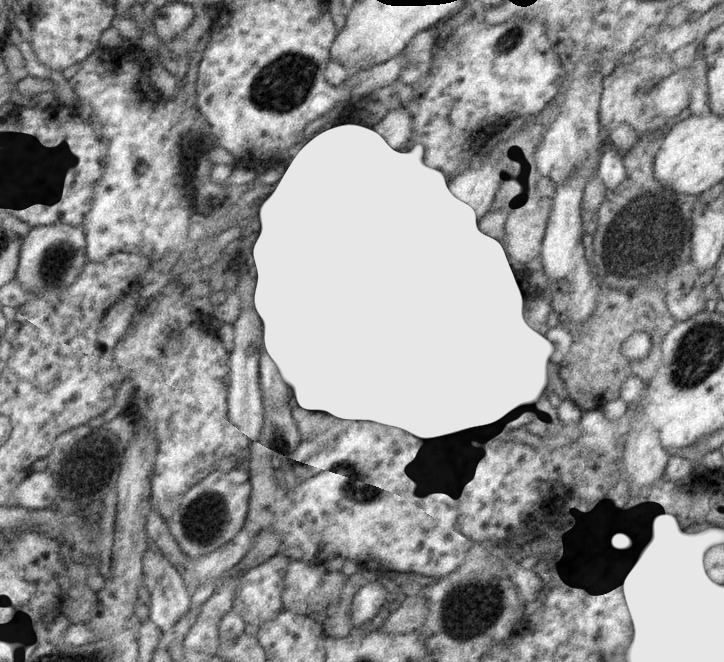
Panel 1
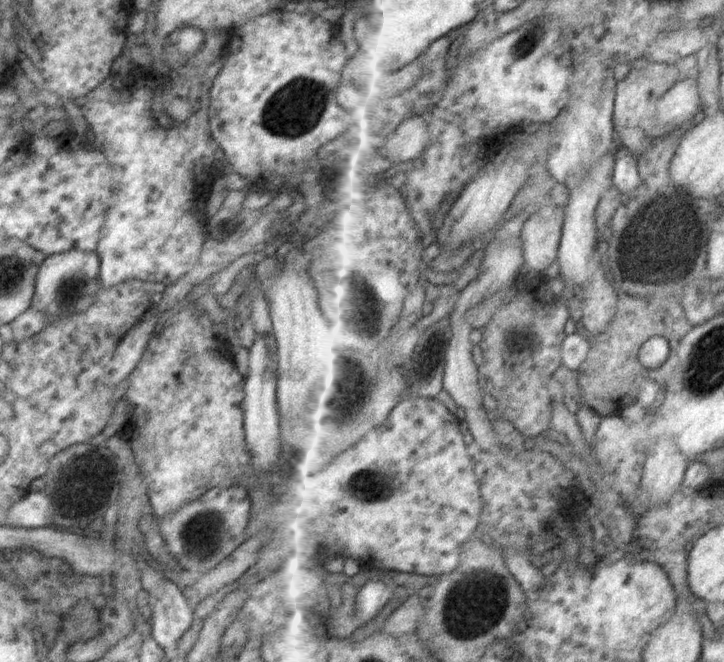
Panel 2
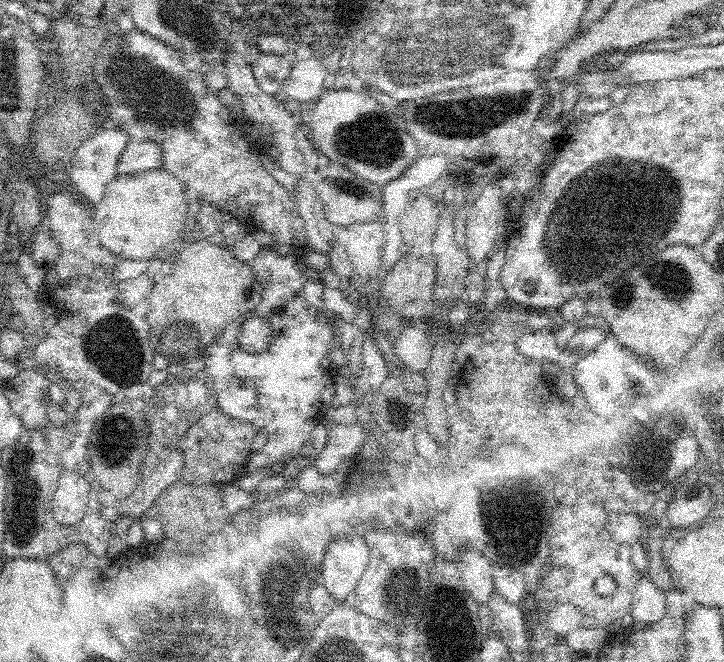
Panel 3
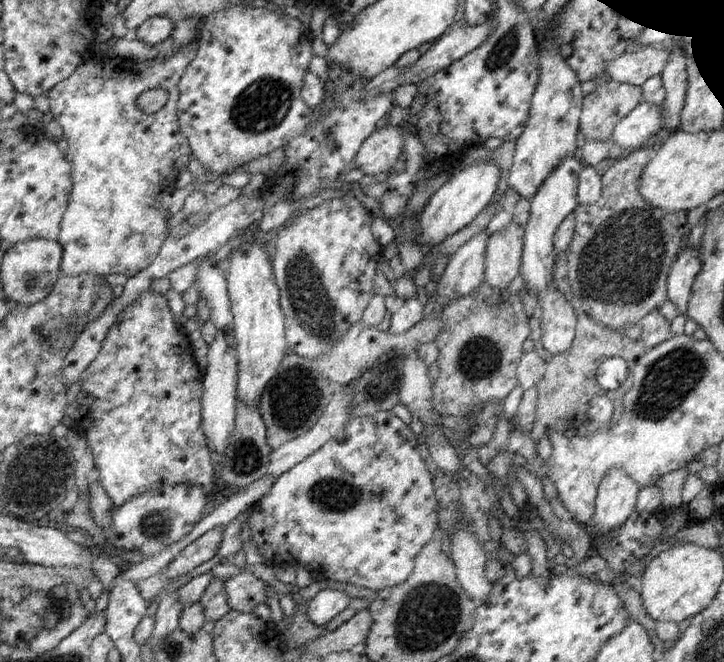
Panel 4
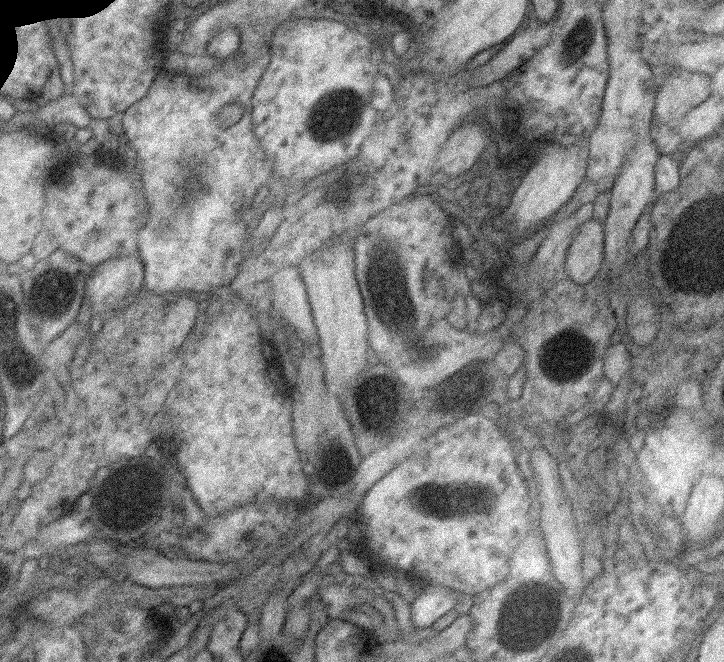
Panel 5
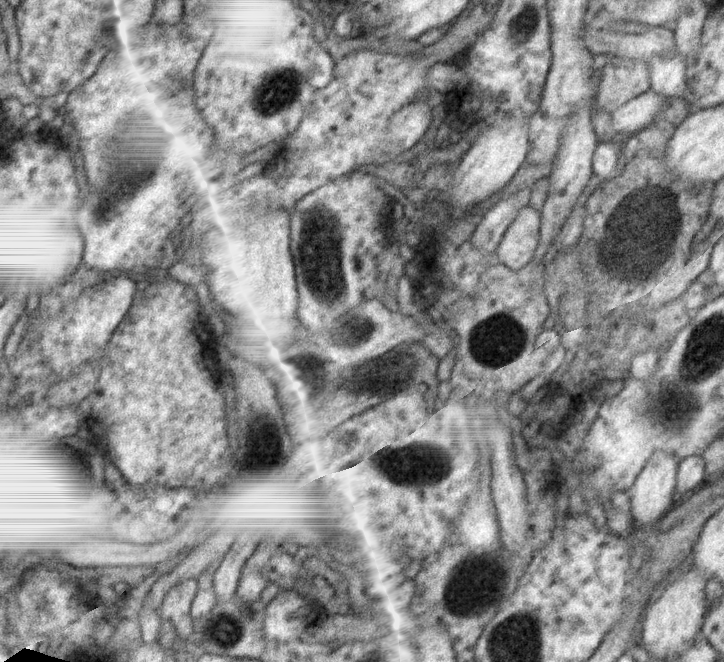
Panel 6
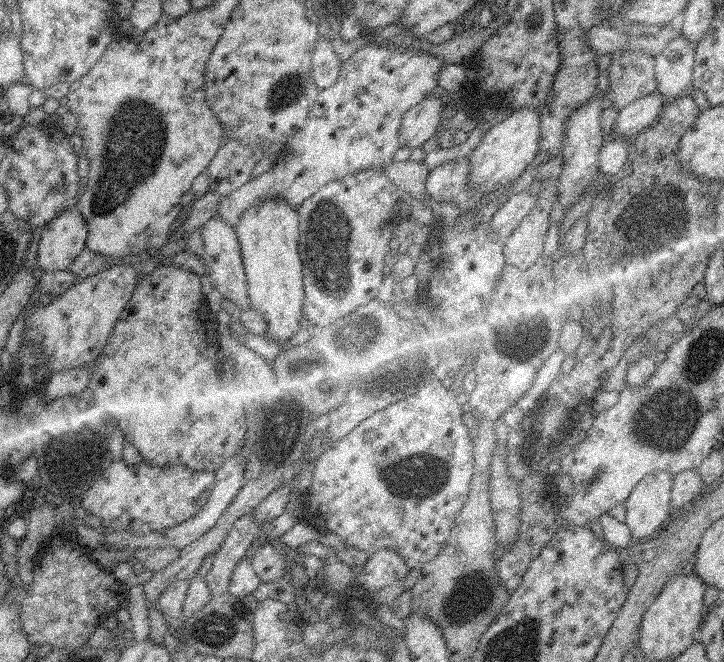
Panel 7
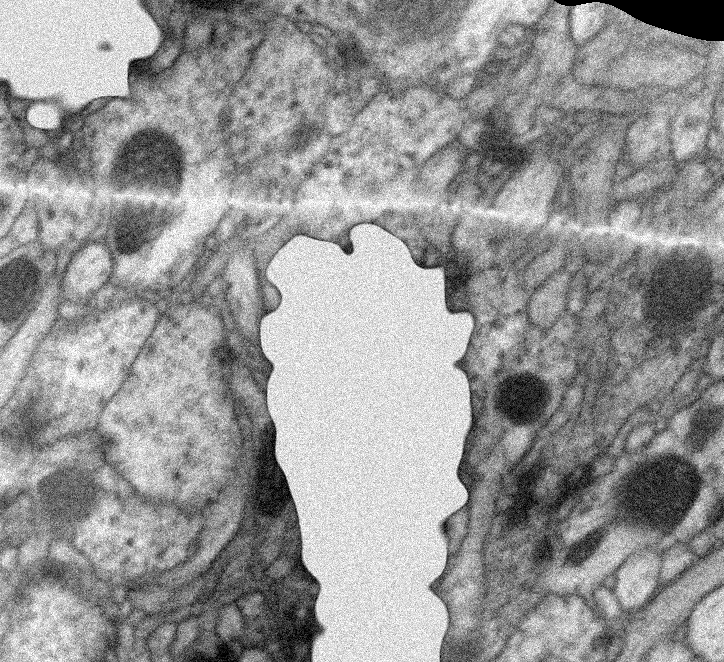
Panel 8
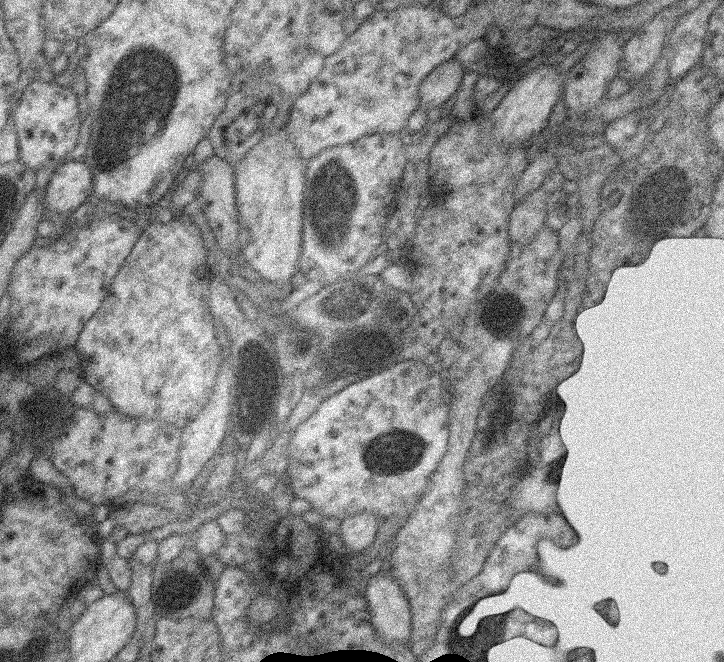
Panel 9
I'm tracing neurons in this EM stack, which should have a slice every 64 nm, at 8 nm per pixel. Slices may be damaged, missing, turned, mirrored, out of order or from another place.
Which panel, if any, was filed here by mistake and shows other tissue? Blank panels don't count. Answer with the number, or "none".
3

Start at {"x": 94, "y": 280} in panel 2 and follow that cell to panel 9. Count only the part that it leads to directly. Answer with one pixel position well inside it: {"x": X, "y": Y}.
{"x": 71, "y": 184}

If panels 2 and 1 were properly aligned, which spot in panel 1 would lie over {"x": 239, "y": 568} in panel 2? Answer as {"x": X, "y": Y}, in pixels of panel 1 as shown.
{"x": 239, "y": 552}

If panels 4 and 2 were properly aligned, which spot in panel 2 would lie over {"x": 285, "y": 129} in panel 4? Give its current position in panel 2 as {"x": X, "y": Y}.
{"x": 319, "y": 131}

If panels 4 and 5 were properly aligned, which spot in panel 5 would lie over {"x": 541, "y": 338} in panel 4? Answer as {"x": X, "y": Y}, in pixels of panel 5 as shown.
{"x": 627, "y": 333}

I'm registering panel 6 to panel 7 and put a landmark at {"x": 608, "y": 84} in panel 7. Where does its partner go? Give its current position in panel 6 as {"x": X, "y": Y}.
{"x": 600, "y": 84}

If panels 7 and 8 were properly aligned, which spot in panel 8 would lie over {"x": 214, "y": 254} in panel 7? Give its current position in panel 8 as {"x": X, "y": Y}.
{"x": 237, "y": 296}

